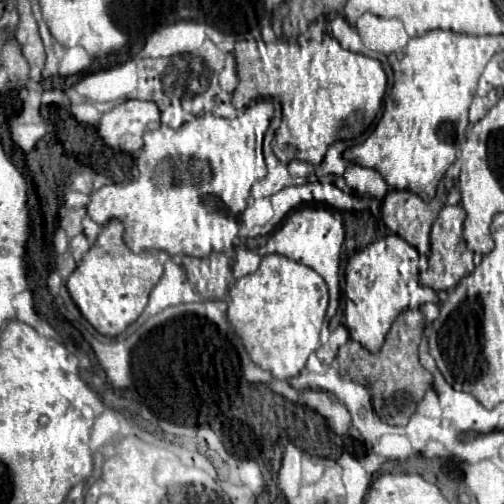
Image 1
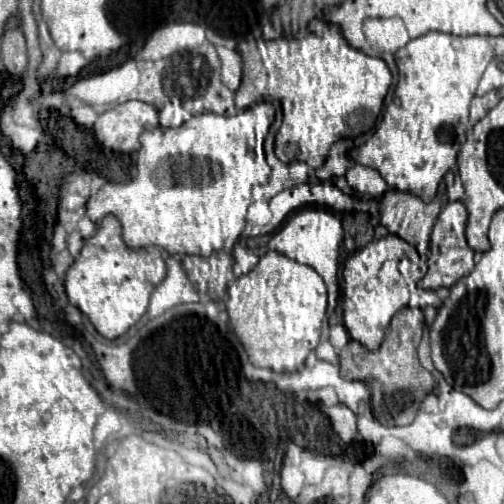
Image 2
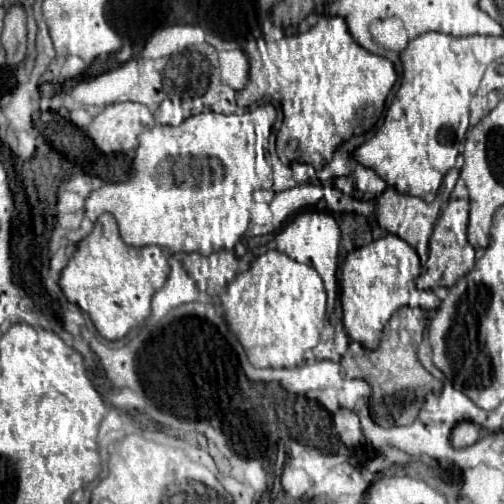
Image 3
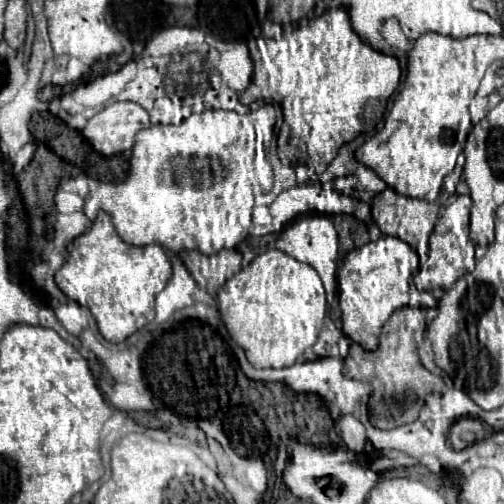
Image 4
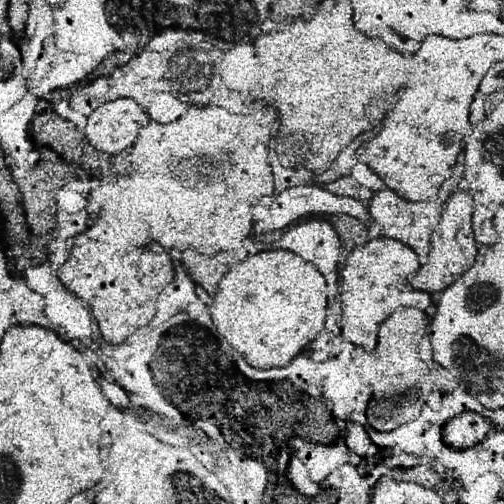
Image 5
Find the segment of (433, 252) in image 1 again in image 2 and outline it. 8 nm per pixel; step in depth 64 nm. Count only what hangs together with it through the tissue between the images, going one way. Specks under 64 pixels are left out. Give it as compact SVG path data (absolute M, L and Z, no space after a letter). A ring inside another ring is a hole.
M450 202L442 208L442 212L440 212L436 224L434 224L432 236L430 236L428 272L418 282L420 288L430 288L430 290L436 290L440 286L450 288L462 276L468 276L468 272L472 272L472 268L474 268L474 250L468 246L466 236L464 236L466 220L468 220L468 212L466 212L464 202Z

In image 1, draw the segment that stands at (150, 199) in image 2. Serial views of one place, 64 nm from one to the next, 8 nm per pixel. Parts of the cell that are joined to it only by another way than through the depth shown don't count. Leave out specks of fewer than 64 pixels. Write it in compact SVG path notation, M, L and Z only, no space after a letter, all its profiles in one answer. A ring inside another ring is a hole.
M204 114L182 124L178 130L160 126L154 132L146 132L144 148L138 156L140 176L128 184L110 184L92 192L88 216L98 224L106 224L108 218L118 218L124 224L124 242L132 252L142 252L148 248L164 250L170 256L210 256L214 250L230 252L240 230L240 214L246 210L250 200L250 188L256 180L264 180L266 176L262 144L268 120L266 124L255 126L246 114L240 114L234 120ZM208 196L214 196L218 202L222 202L222 206L210 210L204 204L204 198Z

